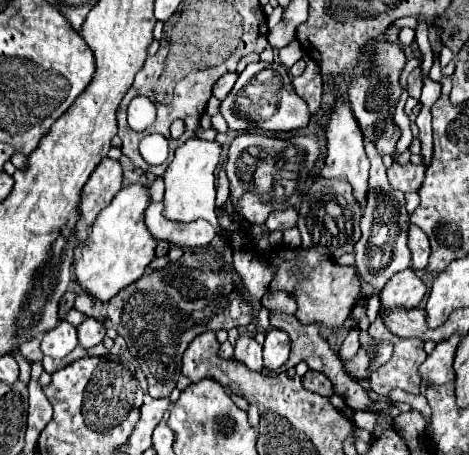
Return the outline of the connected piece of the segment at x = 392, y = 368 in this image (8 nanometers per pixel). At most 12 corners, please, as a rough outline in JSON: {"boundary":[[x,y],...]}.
{"boundary":[[380,318],[368,334],[394,346],[392,358],[370,376],[378,396],[390,390],[420,394],[424,342],[396,338]]}

